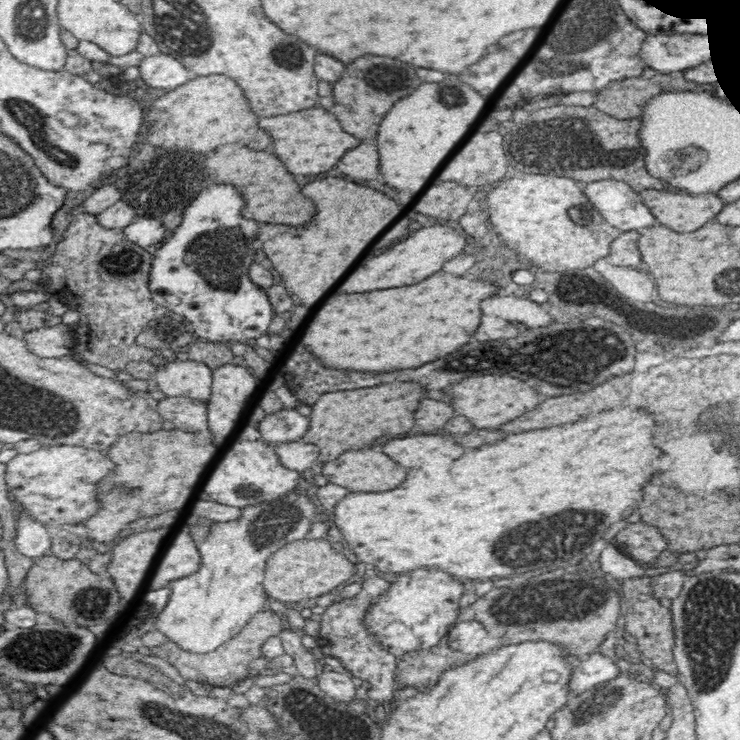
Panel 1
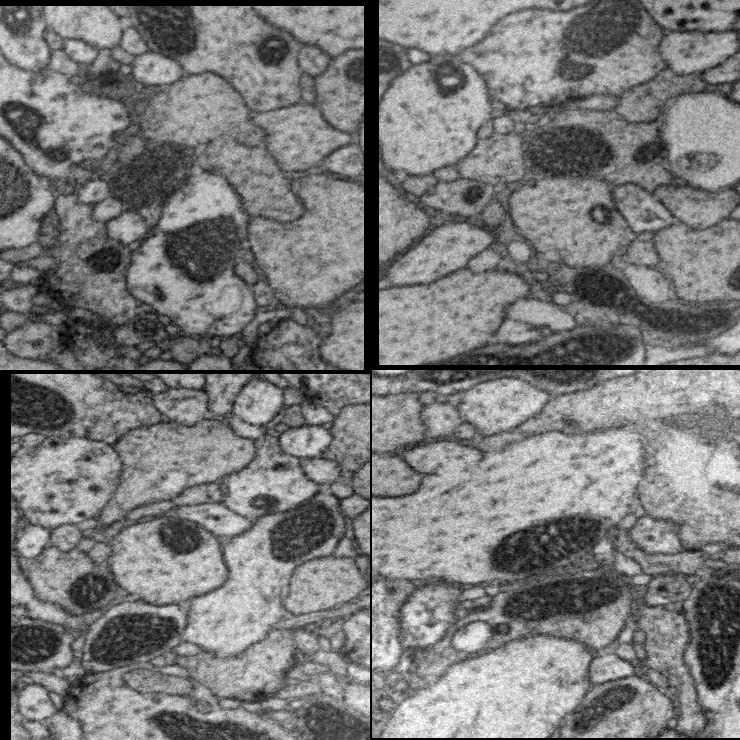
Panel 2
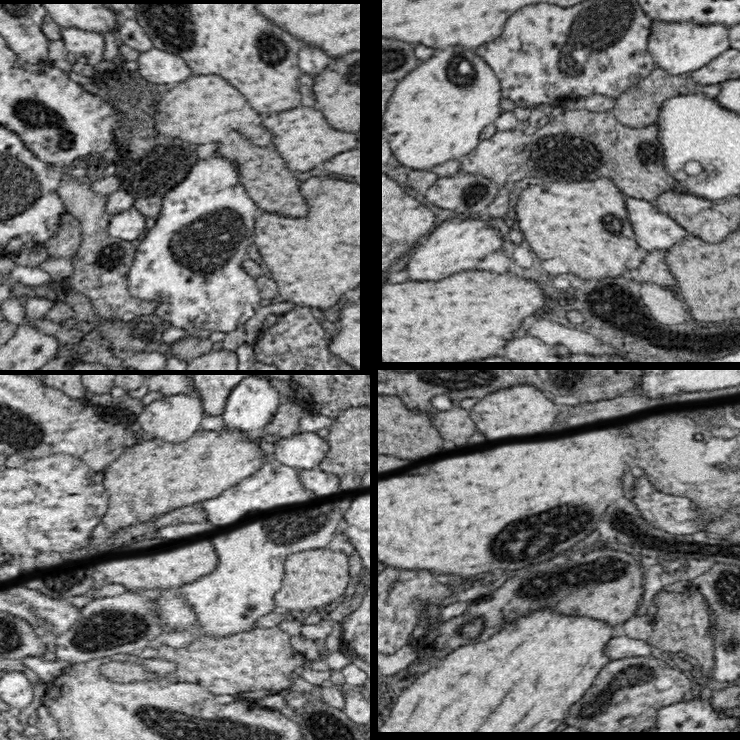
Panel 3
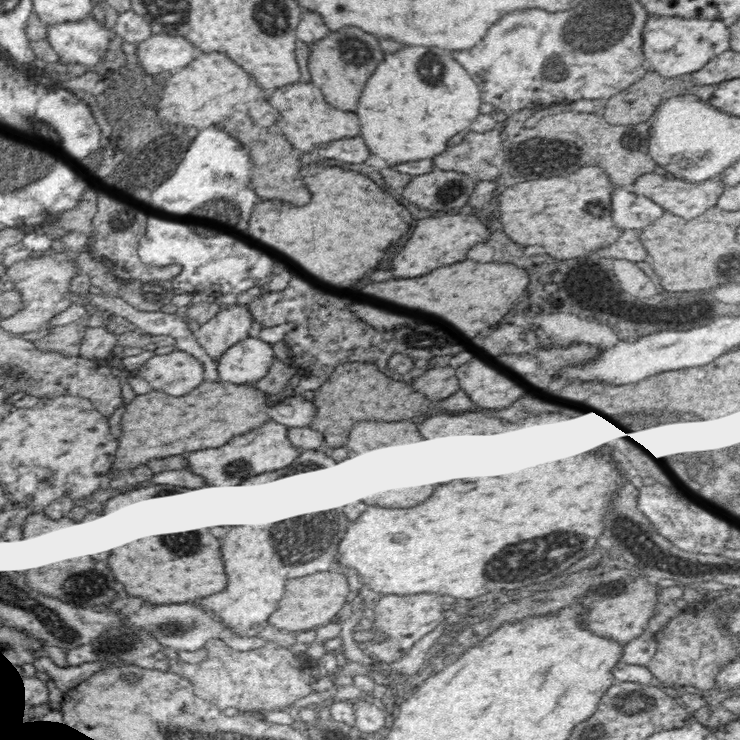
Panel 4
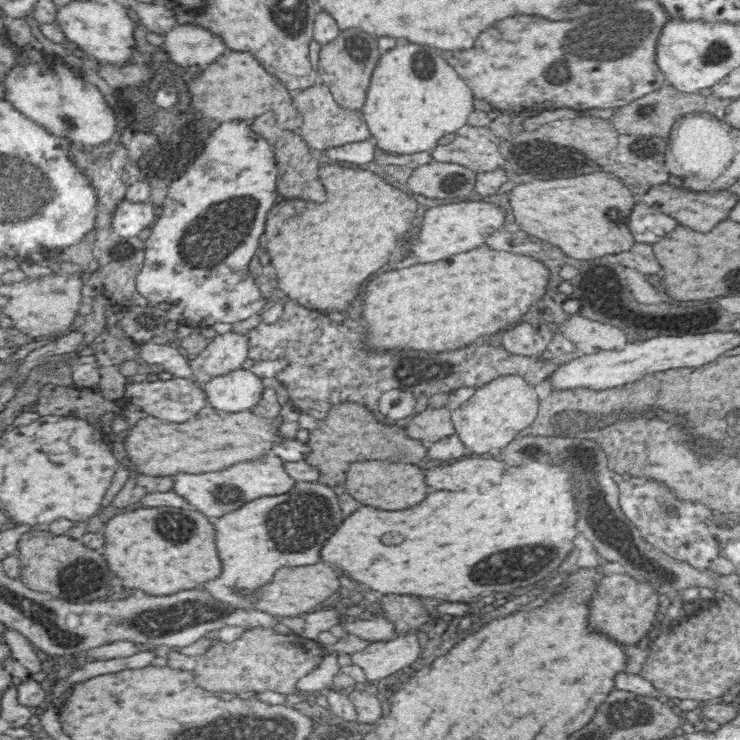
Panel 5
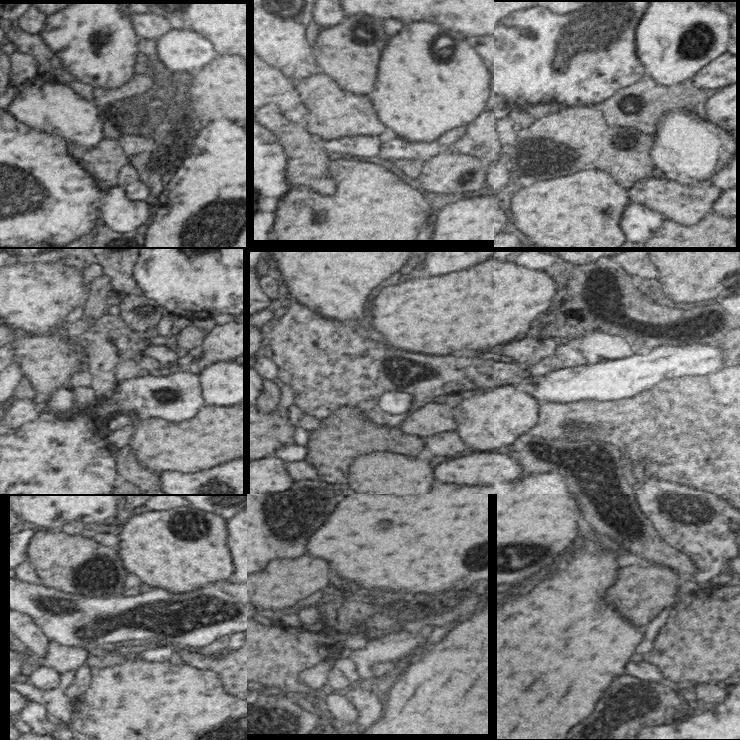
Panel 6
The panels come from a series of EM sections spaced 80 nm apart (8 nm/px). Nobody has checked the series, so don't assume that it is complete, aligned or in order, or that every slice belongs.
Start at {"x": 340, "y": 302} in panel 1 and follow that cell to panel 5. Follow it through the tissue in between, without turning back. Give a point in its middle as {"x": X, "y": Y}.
{"x": 433, "y": 306}

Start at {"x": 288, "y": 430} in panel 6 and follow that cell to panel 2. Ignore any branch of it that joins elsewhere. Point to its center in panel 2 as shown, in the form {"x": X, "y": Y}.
{"x": 159, "y": 463}

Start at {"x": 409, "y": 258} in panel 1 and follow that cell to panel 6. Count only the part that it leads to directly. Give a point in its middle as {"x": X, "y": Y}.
{"x": 476, "y": 224}

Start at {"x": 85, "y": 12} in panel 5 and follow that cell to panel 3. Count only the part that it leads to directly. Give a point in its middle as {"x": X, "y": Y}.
{"x": 84, "y": 45}

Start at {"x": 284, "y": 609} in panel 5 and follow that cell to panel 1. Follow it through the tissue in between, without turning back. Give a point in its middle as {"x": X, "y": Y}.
{"x": 309, "y": 568}

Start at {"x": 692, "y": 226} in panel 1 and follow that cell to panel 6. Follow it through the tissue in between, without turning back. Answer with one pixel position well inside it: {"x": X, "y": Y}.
{"x": 690, "y": 203}

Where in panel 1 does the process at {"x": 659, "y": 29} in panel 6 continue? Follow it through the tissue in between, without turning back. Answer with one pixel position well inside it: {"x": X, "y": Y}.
{"x": 666, "y": 53}

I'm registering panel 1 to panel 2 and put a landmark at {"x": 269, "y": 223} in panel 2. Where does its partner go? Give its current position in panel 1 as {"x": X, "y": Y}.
{"x": 285, "y": 224}

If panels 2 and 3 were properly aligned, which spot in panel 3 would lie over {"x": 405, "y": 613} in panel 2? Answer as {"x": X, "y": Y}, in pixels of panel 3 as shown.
{"x": 409, "y": 603}

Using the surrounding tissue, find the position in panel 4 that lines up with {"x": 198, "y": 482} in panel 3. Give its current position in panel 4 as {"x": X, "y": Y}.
{"x": 197, "y": 434}

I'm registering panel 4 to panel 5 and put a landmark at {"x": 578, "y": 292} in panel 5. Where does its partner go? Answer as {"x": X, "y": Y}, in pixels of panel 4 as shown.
{"x": 567, "y": 289}

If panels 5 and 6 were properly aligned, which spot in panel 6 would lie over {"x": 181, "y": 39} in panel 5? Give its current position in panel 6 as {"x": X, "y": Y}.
{"x": 167, "y": 49}

